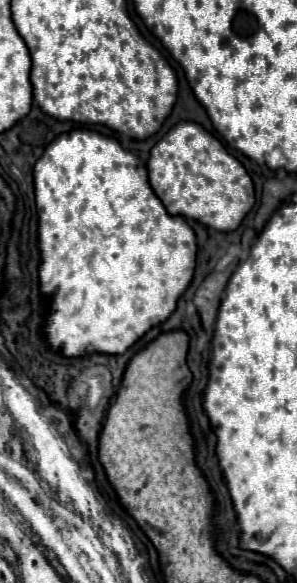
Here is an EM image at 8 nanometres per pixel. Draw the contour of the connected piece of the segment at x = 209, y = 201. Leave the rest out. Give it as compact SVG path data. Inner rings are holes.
M179 123L175 125L149 153L147 161L147 173L149 173L149 183L159 197L159 201L165 205L169 215L181 215L185 219L199 221L205 227L217 229L217 231L235 231L243 217L251 211L255 203L255 191L253 191L253 181L243 169L243 165L227 153L223 143L215 139L211 133L207 133L201 125L197 123Z

